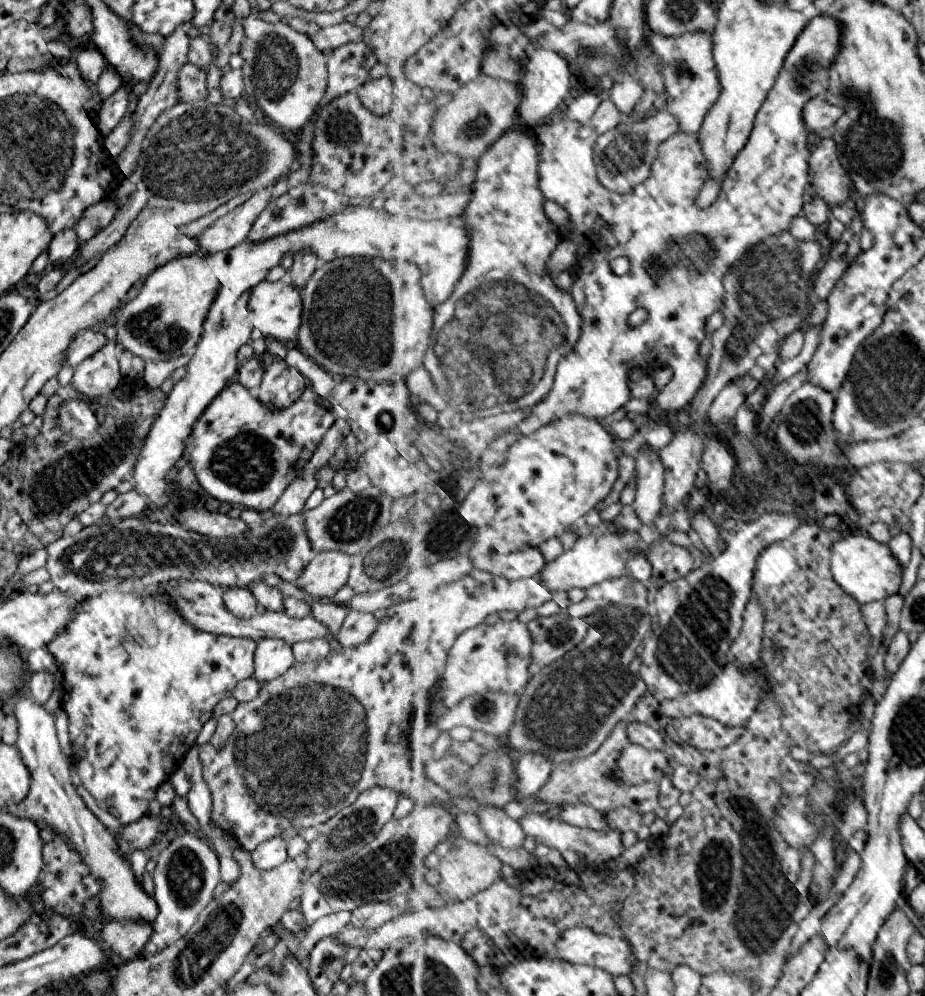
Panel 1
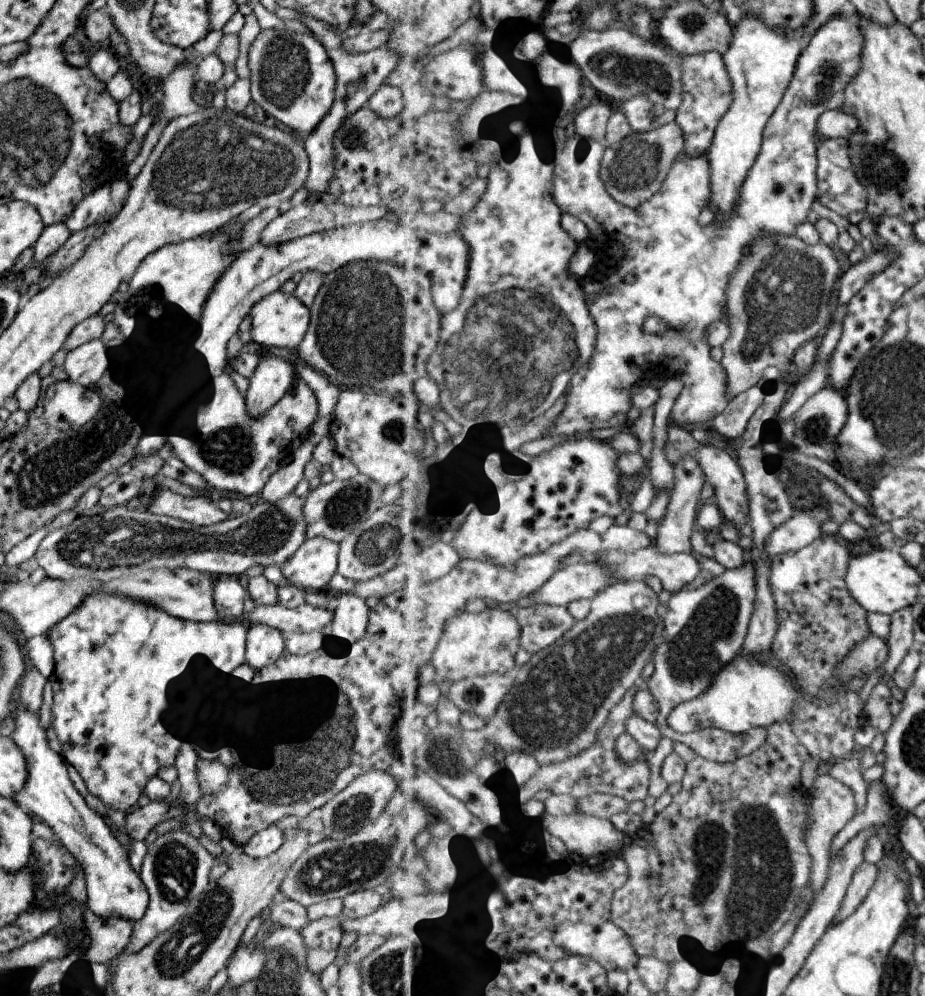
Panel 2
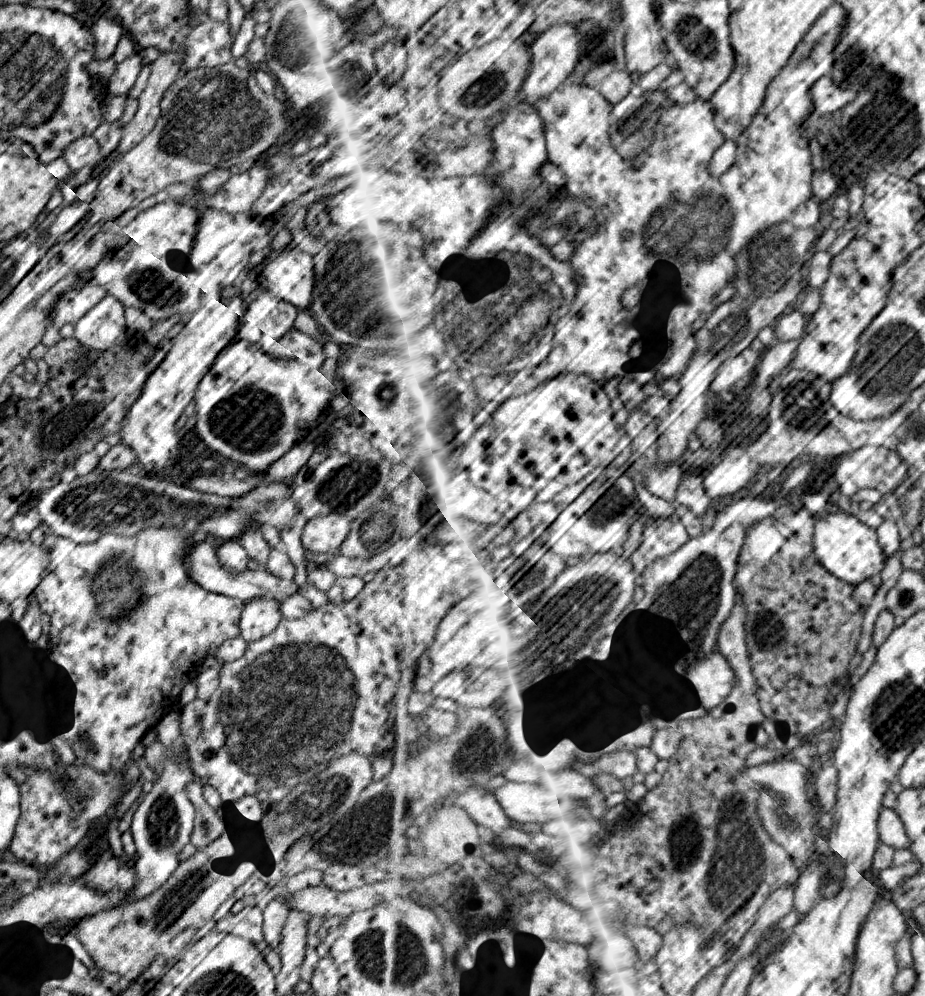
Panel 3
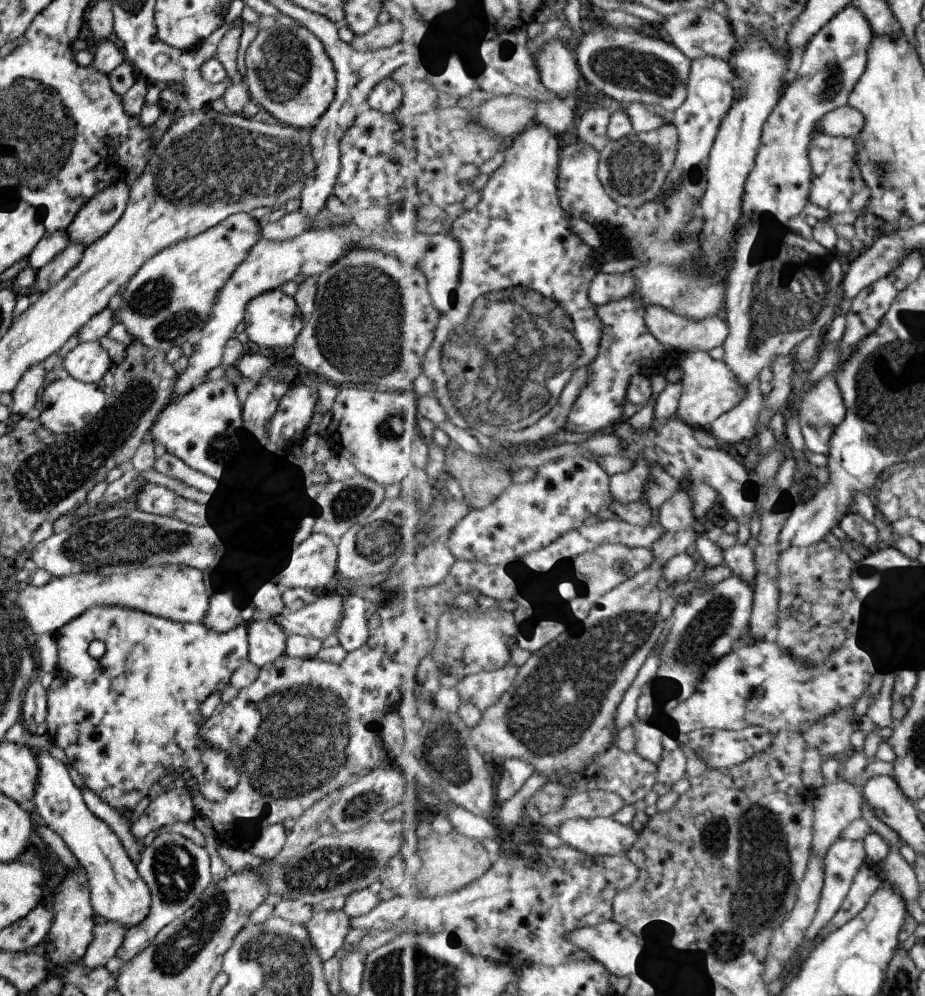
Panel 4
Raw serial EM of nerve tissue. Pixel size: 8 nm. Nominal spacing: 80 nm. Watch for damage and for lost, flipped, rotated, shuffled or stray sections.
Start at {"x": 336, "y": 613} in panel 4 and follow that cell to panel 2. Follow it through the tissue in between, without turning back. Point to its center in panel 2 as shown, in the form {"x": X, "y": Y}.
{"x": 305, "y": 619}

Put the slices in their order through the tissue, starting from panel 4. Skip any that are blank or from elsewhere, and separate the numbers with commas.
4, 2, 1, 3

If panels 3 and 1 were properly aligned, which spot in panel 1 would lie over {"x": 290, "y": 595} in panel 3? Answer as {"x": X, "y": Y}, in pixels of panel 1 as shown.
{"x": 300, "y": 635}

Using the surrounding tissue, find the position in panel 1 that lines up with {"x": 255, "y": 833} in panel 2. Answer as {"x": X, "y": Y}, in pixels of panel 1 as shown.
{"x": 265, "y": 844}

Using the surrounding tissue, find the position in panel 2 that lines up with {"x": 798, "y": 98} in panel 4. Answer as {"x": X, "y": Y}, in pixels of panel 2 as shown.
{"x": 798, "y": 98}

